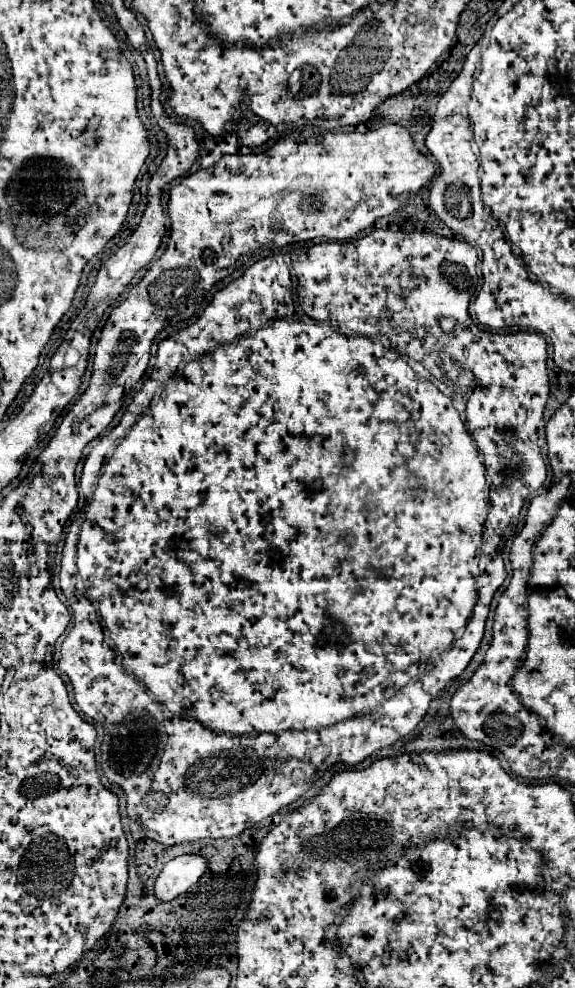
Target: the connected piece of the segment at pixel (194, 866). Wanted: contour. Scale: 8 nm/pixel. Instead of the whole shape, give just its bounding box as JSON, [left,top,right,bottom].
[155,855,207,903]

